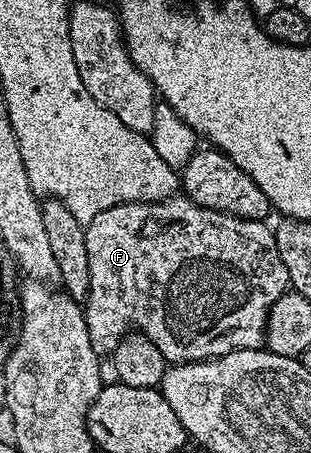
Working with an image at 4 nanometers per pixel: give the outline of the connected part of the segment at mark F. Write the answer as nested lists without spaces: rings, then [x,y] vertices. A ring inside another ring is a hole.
[[[175,194],[166,200],[157,200],[155,204],[117,204],[108,210],[100,210],[100,214],[96,214],[96,218],[92,218],[92,222],[85,225],[85,229],[90,285],[84,301],[84,311],[88,326],[88,342],[92,342],[92,350],[98,357],[109,357],[116,350],[122,337],[131,330],[137,330],[141,335],[148,337],[171,365],[187,364],[193,360],[210,360],[213,356],[223,356],[236,350],[263,347],[270,308],[276,302],[276,298],[280,298],[290,288],[288,269],[280,259],[280,250],[276,250],[274,230],[269,223],[208,210],[192,202],[185,194]]]

